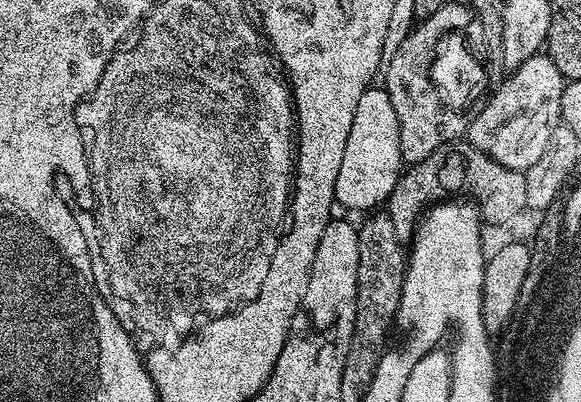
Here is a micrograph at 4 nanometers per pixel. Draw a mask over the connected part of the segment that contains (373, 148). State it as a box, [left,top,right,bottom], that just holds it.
[333,85,402,212]

